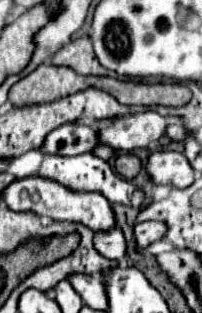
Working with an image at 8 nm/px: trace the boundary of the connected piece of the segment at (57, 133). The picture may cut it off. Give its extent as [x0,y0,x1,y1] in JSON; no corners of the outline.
[40,123,100,155]

